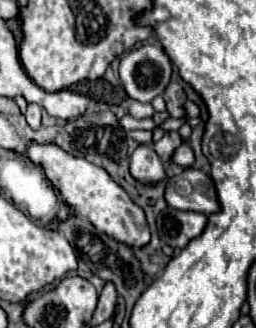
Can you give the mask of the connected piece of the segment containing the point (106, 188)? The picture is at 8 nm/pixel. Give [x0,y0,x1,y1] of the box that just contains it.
[24,141,150,247]

